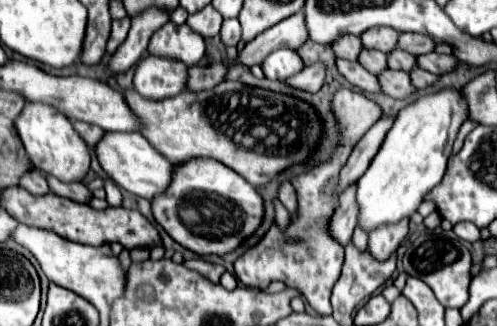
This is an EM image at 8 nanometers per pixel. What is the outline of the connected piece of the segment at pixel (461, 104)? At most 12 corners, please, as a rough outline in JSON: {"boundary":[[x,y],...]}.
{"boundary":[[444,87],[398,113],[358,179],[370,233],[442,181],[468,105]]}

